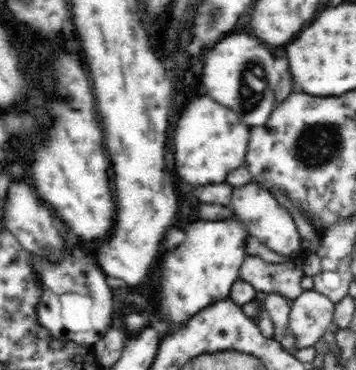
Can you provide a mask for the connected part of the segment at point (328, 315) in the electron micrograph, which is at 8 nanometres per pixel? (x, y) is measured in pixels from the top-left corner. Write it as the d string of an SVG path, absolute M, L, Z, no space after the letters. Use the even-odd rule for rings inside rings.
M304 290L291 303L288 329L296 338L298 350L313 347L327 332L334 318L335 305L318 292Z

